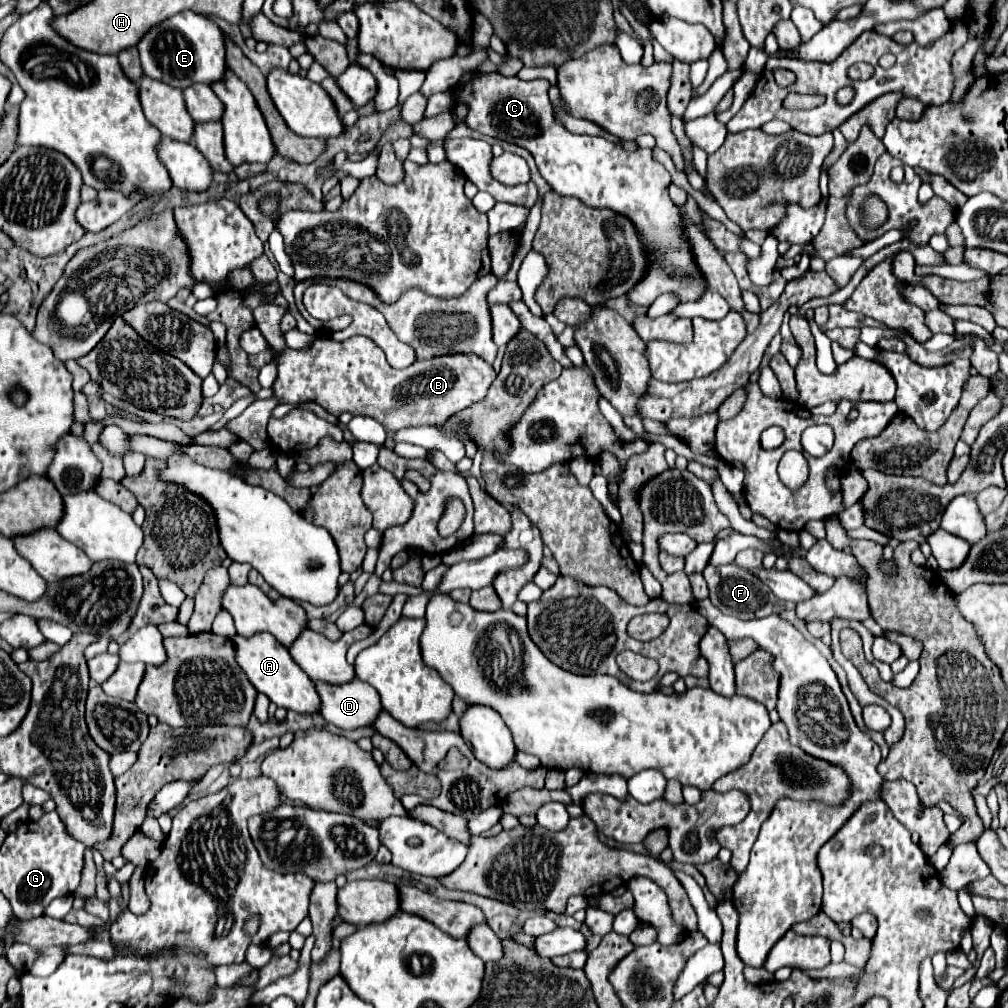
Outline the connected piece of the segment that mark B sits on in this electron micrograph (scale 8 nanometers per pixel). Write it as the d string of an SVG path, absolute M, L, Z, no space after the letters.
M249 328L239 338L241 348L247 354L258 354L259 352L273 352L273 362L277 364L277 378L273 382L273 396L283 404L297 404L297 402L317 402L331 414L343 414L349 412L353 416L371 416L379 424L383 424L387 430L395 432L401 428L411 426L441 426L451 414L471 406L473 402L483 400L483 394L487 394L489 386L497 378L497 372L491 364L481 360L475 354L451 354L451 356L437 356L423 362L413 362L411 366L397 370L391 368L385 360L385 354L373 344L369 338L363 336L351 336L349 340L335 342L331 338L317 338L311 342L311 346L293 350L285 348L283 352L277 352L259 328Z

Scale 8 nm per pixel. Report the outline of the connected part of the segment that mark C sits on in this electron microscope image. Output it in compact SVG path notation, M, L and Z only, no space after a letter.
M485 74L485 76L471 80L465 88L471 88L469 92L465 92L465 100L471 100L471 110L469 110L465 122L473 130L477 130L485 136L493 136L493 138L513 142L513 144L527 148L535 156L541 176L547 180L547 184L559 196L573 196L591 208L607 208L607 210L623 214L625 218L631 220L631 224L635 226L635 230L645 246L645 254L647 254L649 262L647 262L647 270L645 270L643 278L627 292L629 302L649 308L657 296L675 294L679 298L679 304L683 304L687 300L695 302L707 292L707 280L695 262L695 254L693 254L691 242L685 232L683 210L679 206L675 206L667 194L667 188L671 184L669 172L659 162L651 160L651 150L639 148L637 152L625 152L621 146L607 142L605 138L577 136L573 132L569 132L565 128L565 124L555 118L553 102L547 96L547 90L549 90L547 80L539 80L539 78L537 80L519 80L519 78L507 78L501 74Z

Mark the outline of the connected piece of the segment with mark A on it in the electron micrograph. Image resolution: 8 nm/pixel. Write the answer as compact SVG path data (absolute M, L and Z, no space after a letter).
M259 634L255 638L235 636L233 644L237 650L237 662L245 670L247 678L257 688L257 692L263 692L279 708L287 708L297 714L319 714L321 702L313 680L309 680L309 676L295 664L289 650L283 648L283 644L279 644L271 634Z

